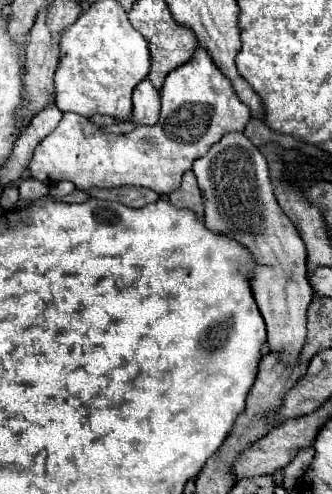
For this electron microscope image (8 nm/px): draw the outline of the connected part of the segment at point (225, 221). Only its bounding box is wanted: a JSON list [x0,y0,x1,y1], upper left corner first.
[192,131,314,365]

